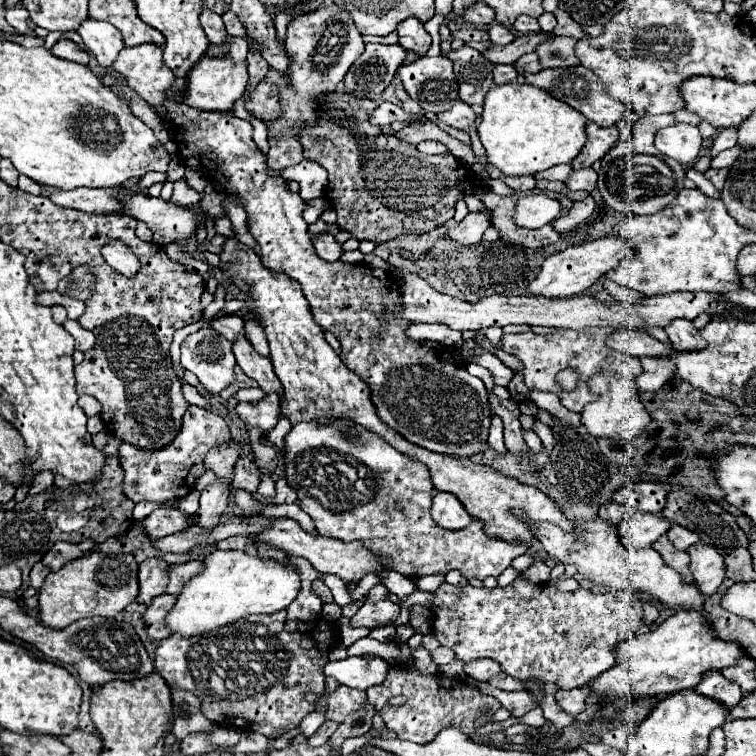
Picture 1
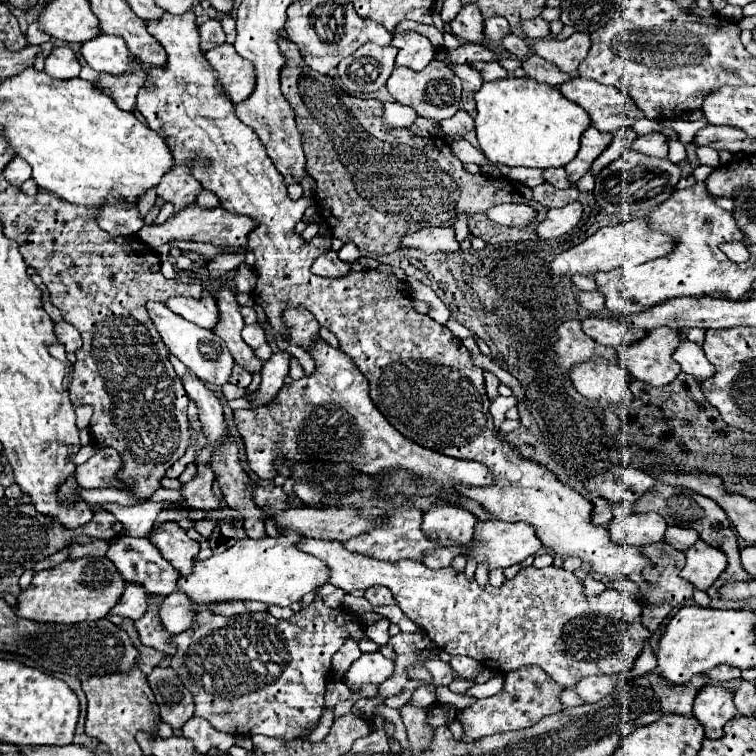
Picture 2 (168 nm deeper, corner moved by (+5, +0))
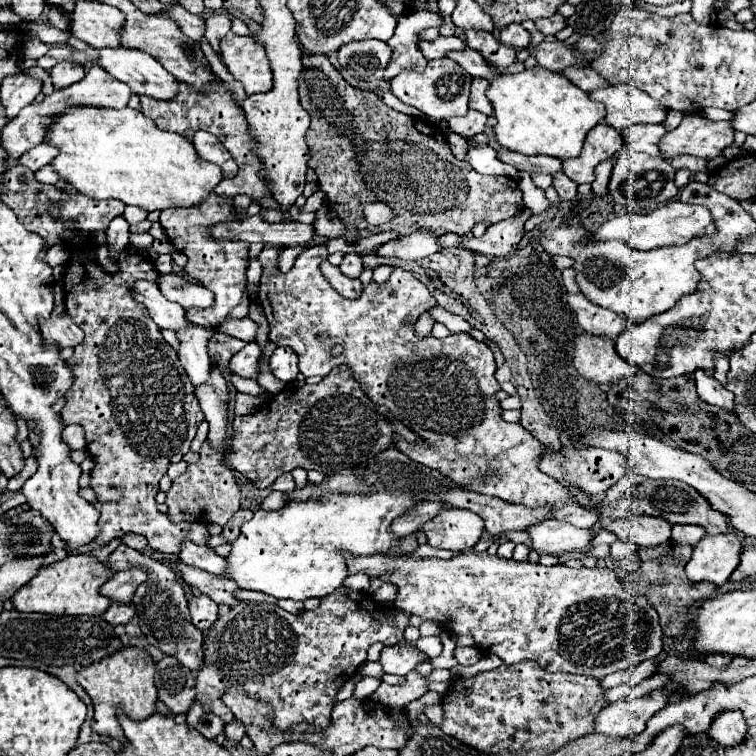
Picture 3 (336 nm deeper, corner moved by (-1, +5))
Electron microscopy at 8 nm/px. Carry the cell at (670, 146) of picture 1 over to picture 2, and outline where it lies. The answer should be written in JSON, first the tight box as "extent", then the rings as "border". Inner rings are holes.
{"extent":[631,132,667,158],"border":[[[651,132],[645,136],[637,136],[631,150],[641,152],[645,156],[655,156],[655,158],[667,158],[667,138],[661,132]]]}

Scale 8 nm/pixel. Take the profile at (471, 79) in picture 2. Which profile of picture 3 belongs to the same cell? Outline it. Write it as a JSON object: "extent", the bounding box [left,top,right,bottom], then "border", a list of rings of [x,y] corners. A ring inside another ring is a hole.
{"extent":[469,79,491,115],"border":[[[473,79],[471,83],[471,97],[469,97],[469,109],[481,111],[485,115],[491,115],[491,103],[485,97],[485,89],[489,87],[487,79]]]}

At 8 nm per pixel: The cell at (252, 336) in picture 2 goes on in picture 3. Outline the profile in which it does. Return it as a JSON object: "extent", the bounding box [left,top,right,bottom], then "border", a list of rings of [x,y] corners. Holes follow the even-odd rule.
{"extent":[219,317,259,343],"border":[[[243,317],[243,319],[227,319],[219,327],[221,333],[227,333],[227,335],[237,337],[237,339],[243,339],[245,343],[253,343],[255,341],[257,329],[259,329],[259,325],[253,319],[249,319],[249,317]]]}

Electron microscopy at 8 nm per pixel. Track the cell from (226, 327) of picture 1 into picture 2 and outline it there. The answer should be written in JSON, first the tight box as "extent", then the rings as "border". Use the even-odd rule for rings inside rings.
{"extent":[165,296,219,328],"border":[[[203,296],[199,300],[195,298],[169,298],[165,302],[165,306],[169,310],[173,310],[175,314],[183,316],[185,320],[201,326],[201,328],[213,328],[217,324],[217,318],[219,318],[219,310],[217,310],[217,304],[211,296]]]}

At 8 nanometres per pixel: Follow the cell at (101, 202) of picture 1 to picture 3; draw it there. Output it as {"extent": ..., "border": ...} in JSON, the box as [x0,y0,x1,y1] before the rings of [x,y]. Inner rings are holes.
{"extent":[107,215,129,251],"border":[[[123,215],[115,217],[111,223],[109,223],[109,229],[107,229],[107,243],[115,249],[115,251],[121,251],[129,245],[129,223],[125,221]]]}

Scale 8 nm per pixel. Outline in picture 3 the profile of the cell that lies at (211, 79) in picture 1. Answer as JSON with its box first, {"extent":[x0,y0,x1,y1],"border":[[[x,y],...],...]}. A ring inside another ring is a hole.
{"extent":[221,33,273,95],"border":[[[227,33],[221,39],[221,59],[229,73],[243,85],[247,95],[265,93],[273,87],[269,59],[251,37]]]}

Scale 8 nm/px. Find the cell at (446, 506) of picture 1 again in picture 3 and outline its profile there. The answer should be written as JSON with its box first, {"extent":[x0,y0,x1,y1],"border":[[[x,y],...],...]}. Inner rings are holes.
{"extent":[423,509,483,551],"border":[[[445,509],[439,517],[423,525],[427,543],[439,549],[467,551],[471,549],[483,533],[483,519],[469,509]]]}

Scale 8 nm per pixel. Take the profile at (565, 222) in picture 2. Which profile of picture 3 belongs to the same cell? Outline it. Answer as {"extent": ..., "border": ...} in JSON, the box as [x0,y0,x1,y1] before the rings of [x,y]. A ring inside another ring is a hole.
{"extent":[461,215,523,257],"border":[[[515,215],[507,221],[501,221],[497,225],[491,225],[483,237],[463,237],[461,247],[469,249],[469,251],[479,251],[483,255],[491,255],[491,257],[507,257],[515,251],[517,243],[521,241],[523,235],[523,227],[521,227],[521,215]]]}

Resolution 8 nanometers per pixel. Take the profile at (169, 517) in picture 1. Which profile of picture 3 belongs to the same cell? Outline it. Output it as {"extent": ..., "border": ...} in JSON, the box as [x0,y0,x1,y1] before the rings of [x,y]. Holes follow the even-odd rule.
{"extent":[179,541,225,575],"border":[[[183,541],[181,551],[179,551],[179,561],[191,567],[197,567],[207,573],[221,575],[225,571],[225,559],[215,555],[213,549],[205,545],[195,545],[193,541]]]}

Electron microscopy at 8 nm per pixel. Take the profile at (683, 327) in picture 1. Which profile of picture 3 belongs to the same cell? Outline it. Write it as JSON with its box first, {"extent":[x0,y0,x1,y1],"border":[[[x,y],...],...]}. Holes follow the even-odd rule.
{"extent":[693,369,733,411],"border":[[[697,369],[693,373],[693,377],[695,377],[695,385],[697,385],[697,395],[701,397],[701,401],[717,405],[727,411],[733,411],[733,393],[727,391],[713,375],[707,375],[705,369]]]}

